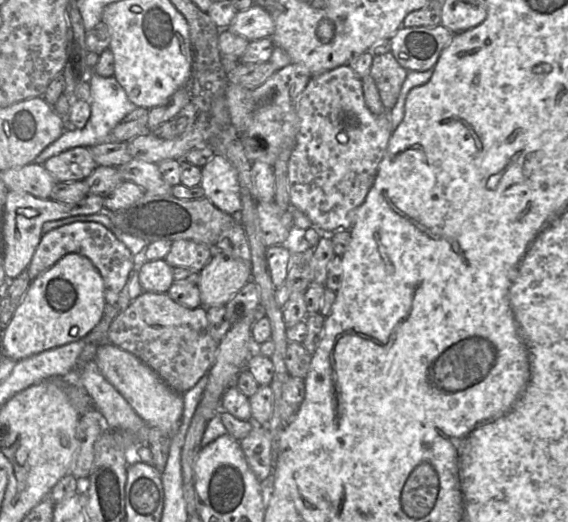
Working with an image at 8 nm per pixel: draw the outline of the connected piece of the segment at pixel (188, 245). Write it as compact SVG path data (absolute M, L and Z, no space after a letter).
M180 239L172 242L165 261L172 267L183 267L200 272L213 256L211 246L191 240Z

